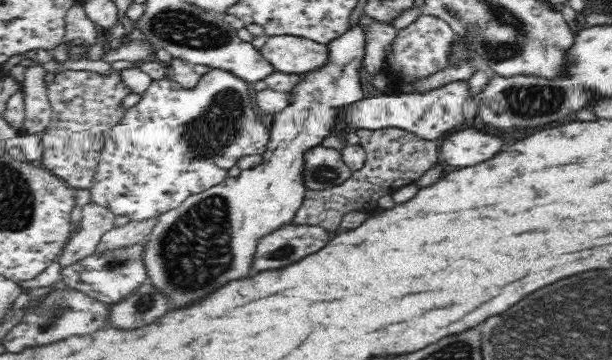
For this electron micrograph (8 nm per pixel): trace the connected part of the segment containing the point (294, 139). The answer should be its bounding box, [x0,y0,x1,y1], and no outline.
[143,23,367,307]

